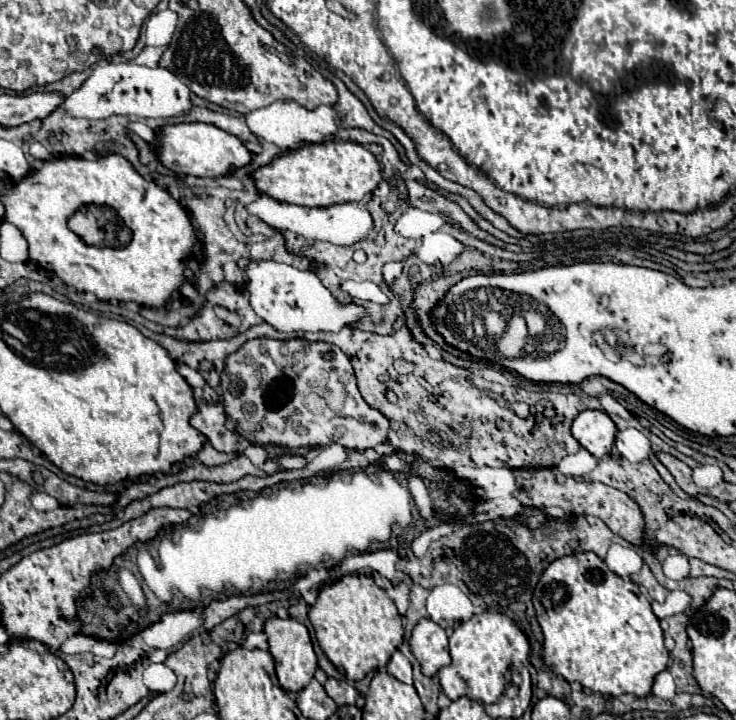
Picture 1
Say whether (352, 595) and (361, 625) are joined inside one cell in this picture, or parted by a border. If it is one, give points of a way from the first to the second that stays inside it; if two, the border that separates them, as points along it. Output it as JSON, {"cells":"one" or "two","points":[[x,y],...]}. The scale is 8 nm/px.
{"cells":"one","points":[[359,610]]}

